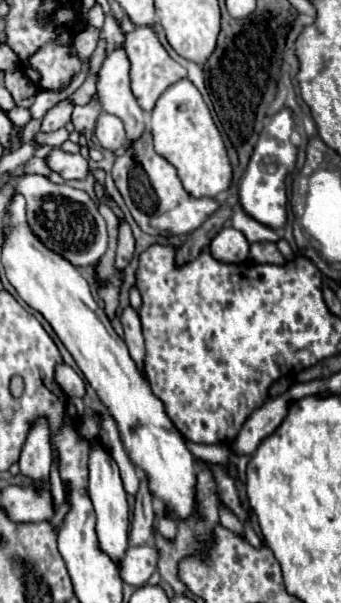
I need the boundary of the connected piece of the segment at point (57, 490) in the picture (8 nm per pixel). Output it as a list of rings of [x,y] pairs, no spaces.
[[[53,451],[53,462],[50,470],[49,482],[51,485],[52,496],[54,498],[54,508],[57,509],[63,503],[65,493],[58,470],[58,453],[56,451]]]

